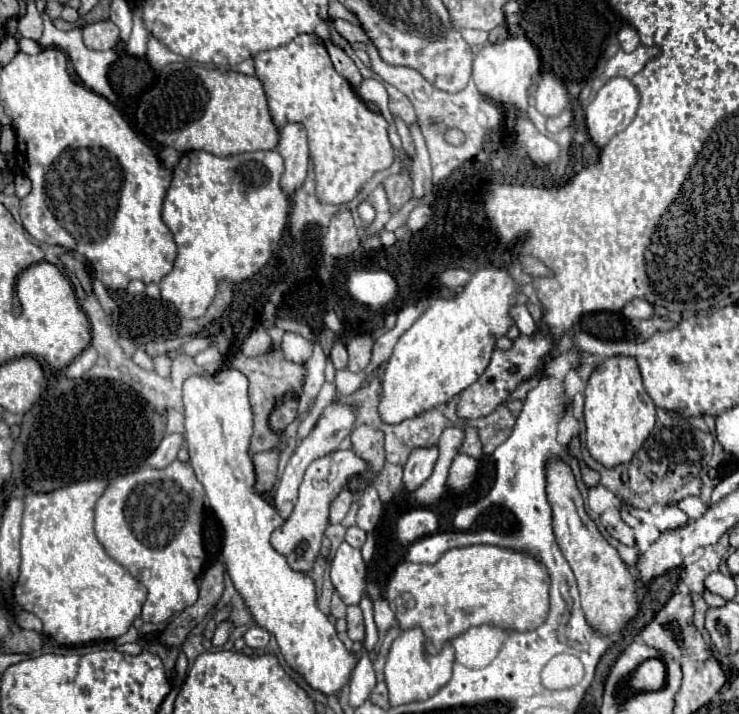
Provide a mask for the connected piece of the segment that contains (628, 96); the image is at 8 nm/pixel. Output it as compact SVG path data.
M626 77L608 79L586 109L588 133L598 147L604 147L616 133L636 117L640 93Z

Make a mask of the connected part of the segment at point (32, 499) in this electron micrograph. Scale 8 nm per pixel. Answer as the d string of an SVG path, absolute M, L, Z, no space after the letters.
M92 479L92 481L80 481L80 483L72 483L72 485L66 485L66 487L60 487L52 493L32 493L28 491L26 493L26 507L24 507L24 521L22 521L22 539L20 539L20 551L22 551L22 565L20 565L20 579L16 581L14 585L14 597L16 601L20 603L20 607L24 611L30 611L34 615L38 615L44 623L44 633L56 641L58 645L62 647L74 647L74 645L84 645L84 643L92 643L92 641L108 641L108 639L116 639L120 635L124 635L128 631L128 627L132 625L132 621L136 617L140 617L140 611L142 611L142 605L146 601L146 589L122 567L118 565L114 559L110 559L104 551L104 547L98 543L96 535L94 535L94 503L96 499L102 495L106 487L106 481L98 481L98 479Z

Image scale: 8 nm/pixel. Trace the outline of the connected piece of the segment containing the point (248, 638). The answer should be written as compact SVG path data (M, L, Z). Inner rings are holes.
M250 627L246 633L244 633L244 641L248 647L252 649L260 649L260 647L266 647L268 641L270 641L270 633L262 627Z

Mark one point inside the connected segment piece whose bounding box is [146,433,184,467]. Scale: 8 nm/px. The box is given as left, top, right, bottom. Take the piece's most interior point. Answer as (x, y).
(169, 446)

